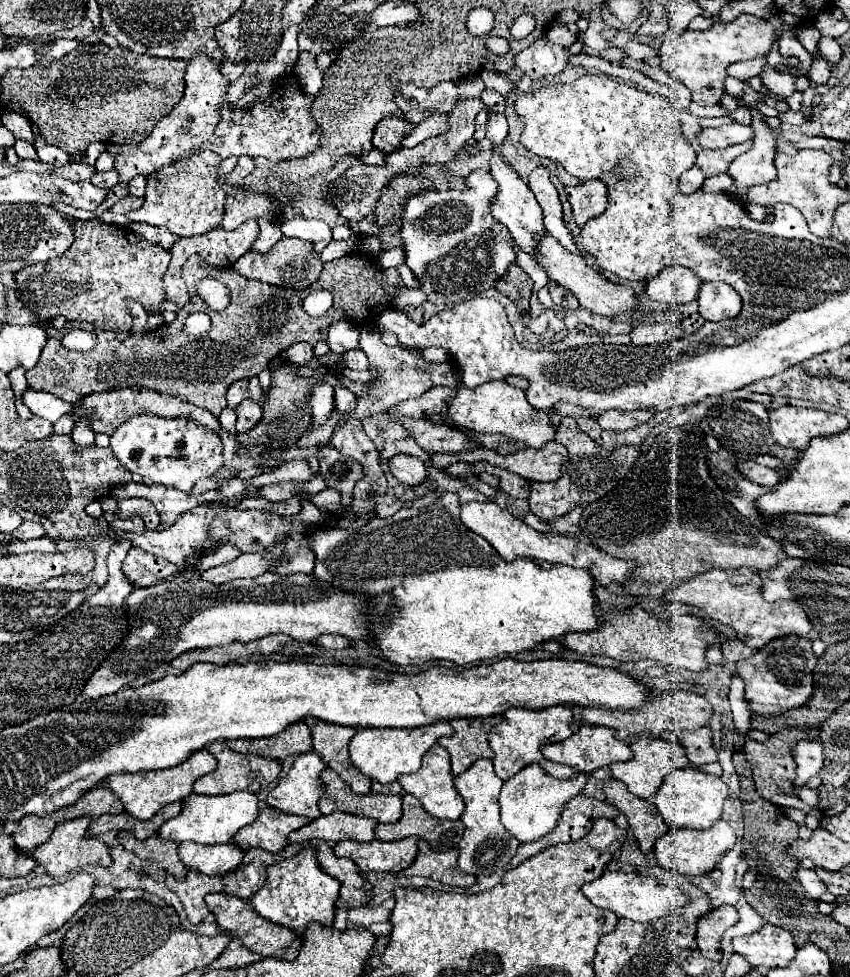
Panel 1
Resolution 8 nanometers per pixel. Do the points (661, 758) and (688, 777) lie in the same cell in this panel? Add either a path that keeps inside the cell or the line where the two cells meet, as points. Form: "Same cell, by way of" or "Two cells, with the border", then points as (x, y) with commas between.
Two cells, with the border (652, 801), (654, 794), (662, 785), (664, 778), (668, 777), (668, 774), (671, 774), (678, 768), (687, 768), (690, 765)

